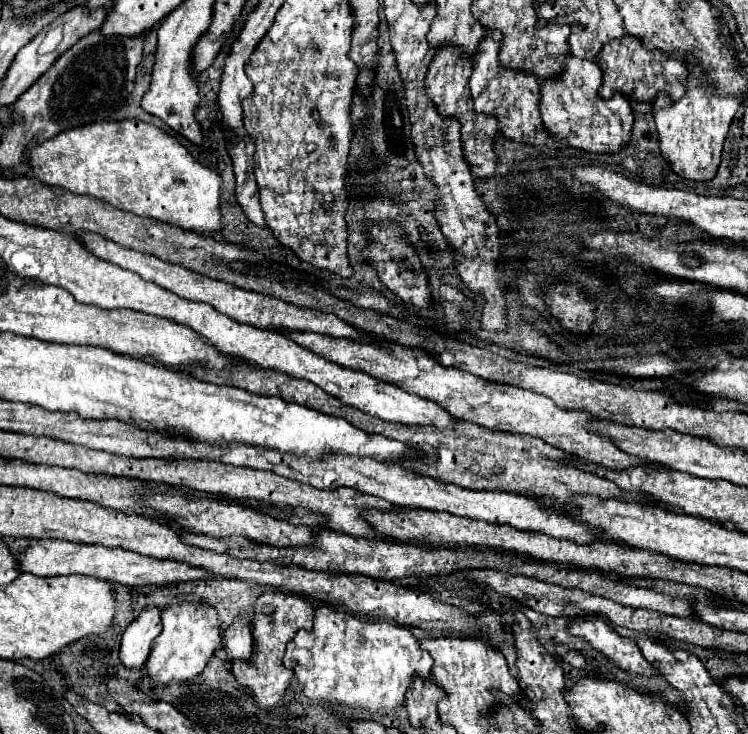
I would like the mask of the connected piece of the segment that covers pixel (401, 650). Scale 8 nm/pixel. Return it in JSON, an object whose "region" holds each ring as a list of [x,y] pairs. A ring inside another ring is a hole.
{"region":[[[329,607],[315,611],[313,631],[297,631],[288,643],[283,664],[286,667],[291,663],[309,699],[379,715],[397,711],[415,675],[425,680],[433,666],[431,656],[419,647],[411,629],[391,621],[361,621],[349,611]]]}

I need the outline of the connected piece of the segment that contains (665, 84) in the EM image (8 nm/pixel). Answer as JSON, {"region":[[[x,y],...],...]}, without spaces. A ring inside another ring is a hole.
{"region":[[[629,33],[603,45],[597,55],[597,63],[603,69],[603,85],[599,89],[601,97],[611,97],[611,93],[621,91],[637,101],[651,101],[659,91],[667,91],[671,99],[679,99],[685,93],[685,77],[689,73],[687,63],[683,59],[669,57],[665,51],[647,49],[639,37]]]}

